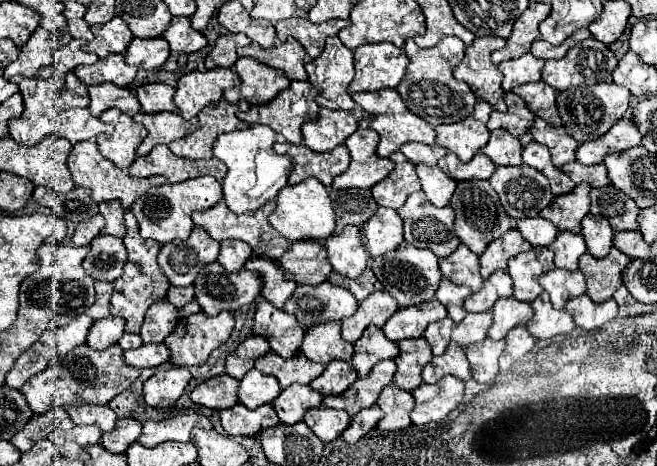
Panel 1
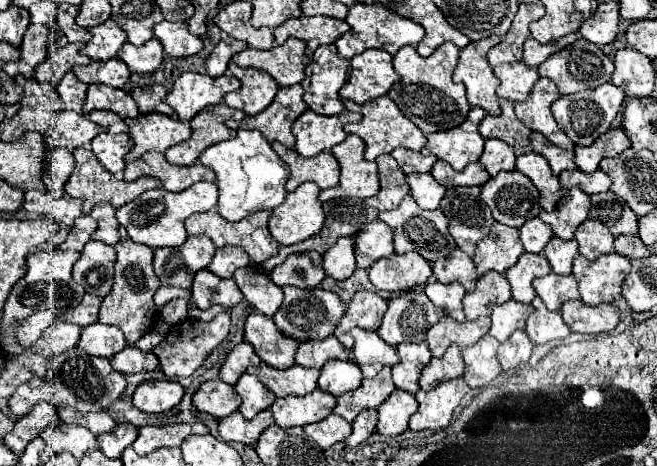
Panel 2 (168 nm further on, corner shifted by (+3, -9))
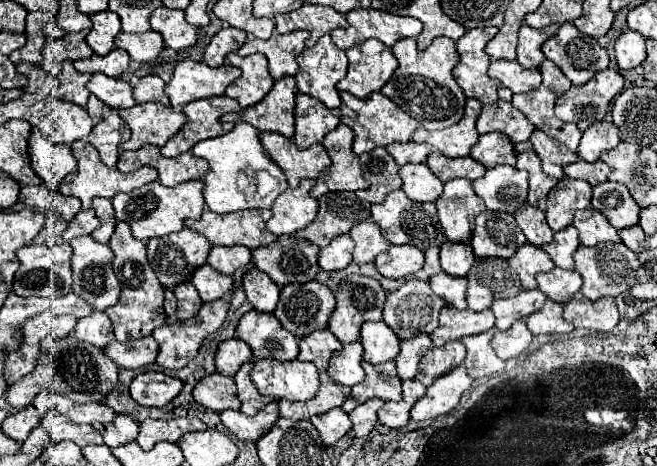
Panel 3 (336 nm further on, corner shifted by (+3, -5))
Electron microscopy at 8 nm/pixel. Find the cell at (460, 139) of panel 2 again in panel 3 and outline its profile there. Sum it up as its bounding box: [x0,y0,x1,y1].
[413,100,483,158]

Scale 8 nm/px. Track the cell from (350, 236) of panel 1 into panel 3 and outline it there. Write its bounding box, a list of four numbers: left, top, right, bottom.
[319,234,353,272]

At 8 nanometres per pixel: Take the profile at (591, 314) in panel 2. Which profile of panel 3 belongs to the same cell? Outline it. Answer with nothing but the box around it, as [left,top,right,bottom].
[563,292,619,332]

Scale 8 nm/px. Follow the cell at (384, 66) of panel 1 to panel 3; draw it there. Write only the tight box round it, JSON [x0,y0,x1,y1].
[337,40,397,98]

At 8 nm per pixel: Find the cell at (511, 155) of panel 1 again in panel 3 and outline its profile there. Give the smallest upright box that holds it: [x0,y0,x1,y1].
[471,132,515,168]

